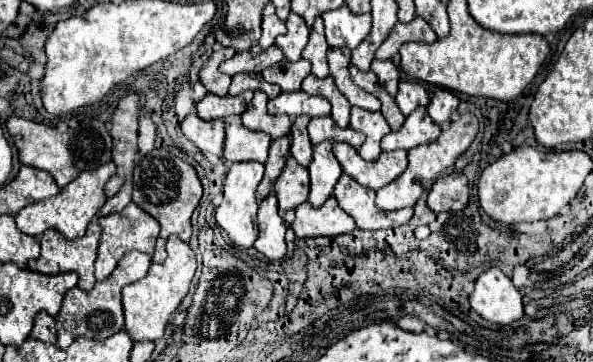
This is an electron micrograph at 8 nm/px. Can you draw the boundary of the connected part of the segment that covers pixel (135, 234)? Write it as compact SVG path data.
M130 203L128 207L124 207L118 215L106 215L98 219L100 227L102 227L102 237L100 237L100 247L98 247L98 259L96 259L96 279L102 281L106 279L118 265L118 261L122 259L124 253L128 251L140 251L140 253L148 253L152 255L154 251L154 243L160 231L158 221L148 215L146 211L142 211L138 205Z

